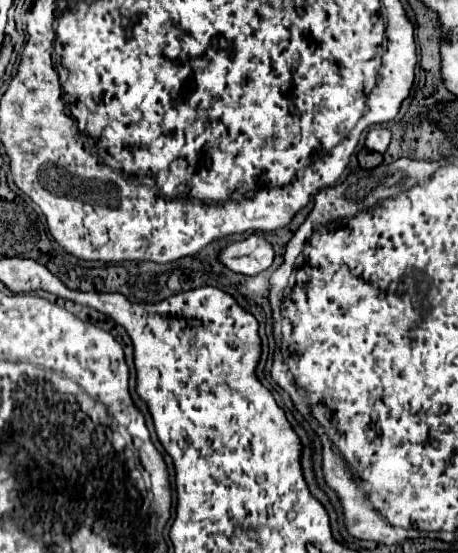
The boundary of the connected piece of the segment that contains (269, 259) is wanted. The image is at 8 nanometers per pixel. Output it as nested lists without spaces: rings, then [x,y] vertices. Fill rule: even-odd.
[[[251,234],[241,242],[231,242],[221,248],[217,258],[223,266],[237,274],[255,276],[273,264],[273,256],[273,246],[265,238]]]

